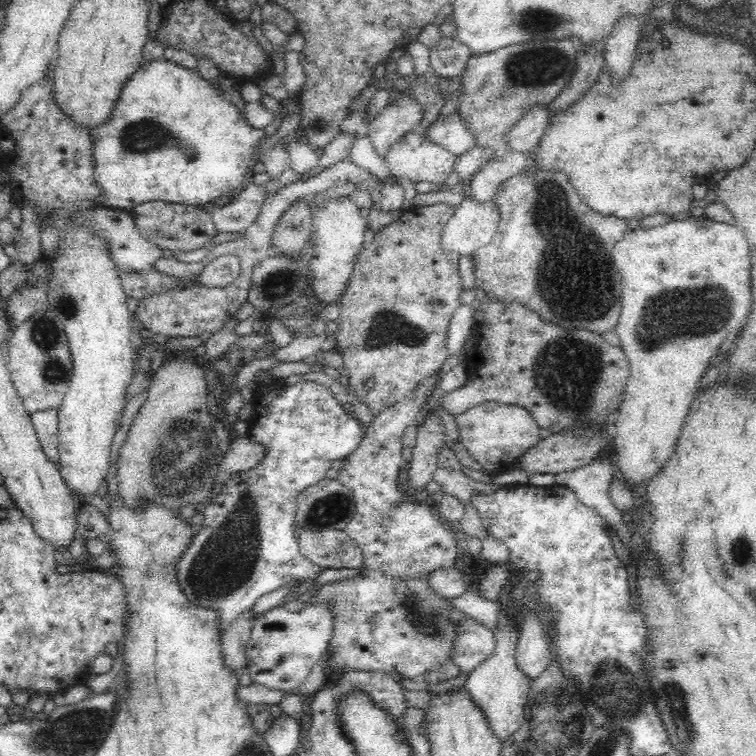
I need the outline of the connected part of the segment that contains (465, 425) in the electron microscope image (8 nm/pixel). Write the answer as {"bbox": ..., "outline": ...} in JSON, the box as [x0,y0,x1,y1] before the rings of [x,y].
{"bbox":[455,402,541,475],"outline":[[[482,402],[462,414],[455,415],[455,422],[459,430],[459,442],[490,475],[509,470],[518,457],[541,440],[540,427],[535,423],[535,419],[523,406],[514,404]]]}

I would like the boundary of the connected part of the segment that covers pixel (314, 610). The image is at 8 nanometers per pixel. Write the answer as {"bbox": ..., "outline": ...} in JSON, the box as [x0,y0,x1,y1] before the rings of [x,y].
{"bbox":[243,601,333,694],"outline":[[[312,601],[300,611],[290,612],[280,606],[257,615],[245,646],[243,671],[247,671],[256,684],[283,690],[286,694],[298,692],[312,666],[320,660],[329,646],[333,629],[332,611],[331,604]]]}

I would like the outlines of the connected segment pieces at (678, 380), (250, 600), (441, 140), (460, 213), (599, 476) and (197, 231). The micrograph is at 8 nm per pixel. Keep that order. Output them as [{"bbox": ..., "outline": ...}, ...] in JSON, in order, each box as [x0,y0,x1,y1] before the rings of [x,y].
[{"bbox":[612,214,752,488],"outline":[[[693,214],[687,220],[670,219],[658,226],[652,226],[650,229],[642,229],[638,227],[636,230],[630,230],[622,241],[616,242],[612,250],[612,259],[616,269],[620,272],[622,278],[622,301],[621,301],[621,315],[619,316],[618,324],[614,326],[616,334],[619,336],[621,349],[626,353],[629,362],[630,375],[624,392],[621,395],[622,402],[617,411],[614,422],[614,458],[616,464],[620,469],[622,478],[626,480],[628,485],[634,488],[646,486],[652,478],[660,472],[660,468],[668,462],[668,458],[672,456],[680,436],[680,430],[684,424],[684,418],[688,414],[688,408],[695,396],[696,389],[702,380],[702,376],[706,372],[706,368],[710,366],[710,360],[714,360],[712,356],[717,354],[720,344],[728,338],[730,332],[734,332],[736,328],[742,328],[748,320],[748,315],[752,310],[752,260],[750,246],[744,239],[742,232],[734,225],[726,224],[724,222],[716,222],[710,218],[706,218],[703,214]]]},{"bbox":[176,381,364,635],"outline":[[[304,381],[280,387],[277,382],[276,385],[260,386],[255,394],[251,402],[253,415],[249,421],[249,437],[265,446],[266,454],[254,468],[242,471],[222,485],[219,494],[204,510],[202,528],[194,534],[176,563],[176,576],[184,596],[196,606],[217,610],[219,634],[222,635],[236,616],[252,608],[260,597],[296,580],[314,580],[324,569],[312,564],[300,552],[292,525],[297,508],[295,498],[308,487],[326,479],[330,464],[350,456],[364,438],[357,417],[346,413],[322,384]]]},{"bbox":[425,111,476,156],"outline":[[[455,111],[446,118],[436,119],[426,128],[425,137],[448,149],[452,154],[460,156],[463,152],[476,146],[475,136],[464,123],[463,118]]]},{"bbox":[442,194,499,257],"outline":[[[466,194],[444,225],[442,247],[460,257],[472,256],[492,241],[499,222],[499,208],[493,199],[478,202]]]},{"bbox":[554,456,632,546],"outline":[[[598,456],[591,463],[575,468],[574,470],[556,472],[554,476],[556,483],[569,488],[574,492],[580,502],[583,502],[590,508],[594,508],[597,514],[605,520],[605,524],[614,528],[619,539],[625,546],[628,546],[632,536],[631,531],[626,527],[628,519],[616,509],[608,493],[608,488],[612,484],[612,474],[614,474],[614,464],[612,461],[602,459]]]},{"bbox":[128,200,220,252],"outline":[[[152,200],[137,204],[128,212],[132,215],[143,238],[161,250],[192,252],[206,246],[210,247],[212,238],[220,233],[213,225],[211,213],[197,206]]]}]

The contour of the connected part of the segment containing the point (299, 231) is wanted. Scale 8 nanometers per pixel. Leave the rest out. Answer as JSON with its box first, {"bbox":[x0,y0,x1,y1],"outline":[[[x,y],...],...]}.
{"bbox":[272,199,312,258],"outline":[[[309,199],[294,201],[282,213],[272,235],[272,252],[278,256],[300,258],[312,231],[312,211]]]}

